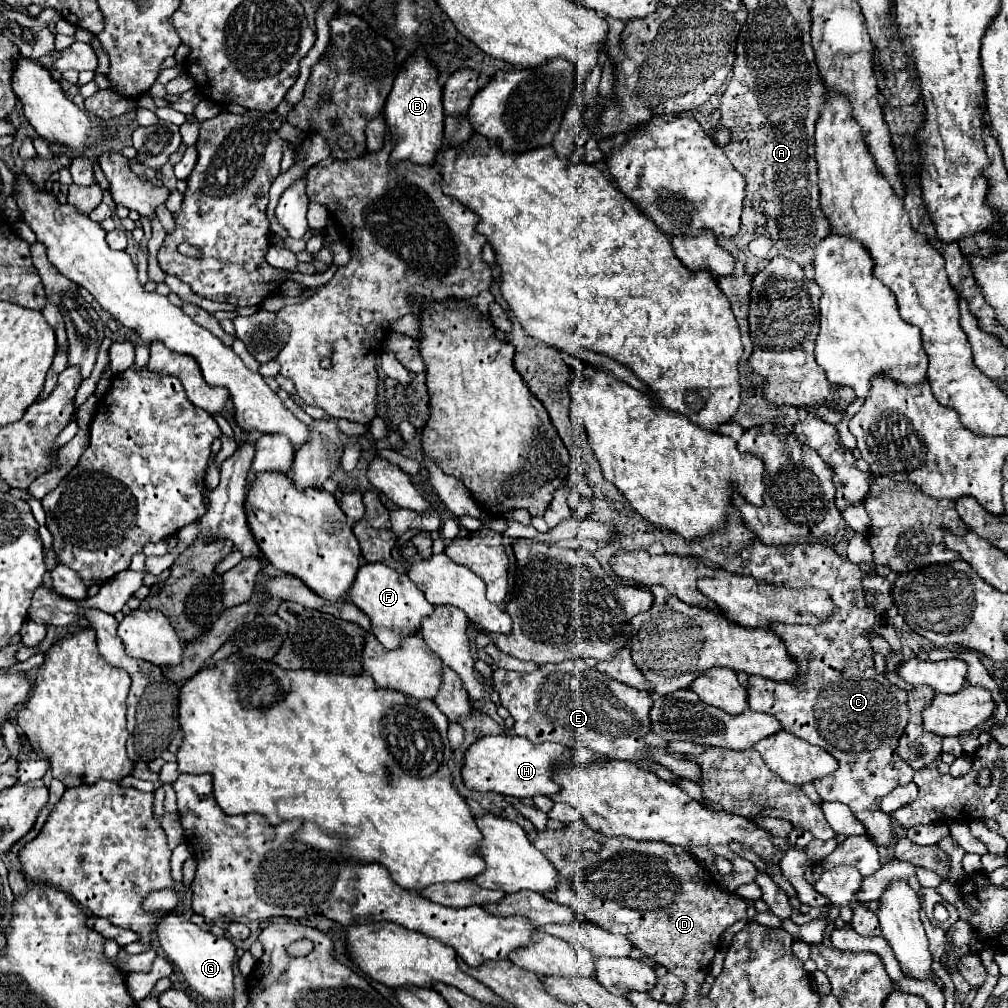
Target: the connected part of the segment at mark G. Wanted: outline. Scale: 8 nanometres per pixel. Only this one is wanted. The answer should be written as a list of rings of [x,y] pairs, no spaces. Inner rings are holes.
[[[173,889],[155,891],[143,903],[147,911],[157,911],[157,909],[167,911],[167,917],[163,917],[157,925],[161,949],[167,953],[167,959],[173,961],[173,965],[177,965],[177,969],[181,971],[183,979],[191,989],[195,989],[207,1001],[229,1005],[235,999],[235,985],[233,985],[235,975],[231,969],[231,961],[235,957],[235,945],[227,937],[215,937],[213,933],[199,929],[199,925],[195,925],[193,921],[177,917],[175,913],[177,903],[179,903],[179,897],[175,895]]]

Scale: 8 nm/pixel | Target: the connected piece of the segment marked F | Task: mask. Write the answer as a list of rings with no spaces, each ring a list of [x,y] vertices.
[[[367,563],[359,569],[357,579],[349,589],[349,601],[371,619],[371,633],[387,649],[397,649],[401,639],[417,635],[421,621],[433,613],[433,605],[427,603],[423,591],[419,591],[407,575],[401,575],[383,563]]]

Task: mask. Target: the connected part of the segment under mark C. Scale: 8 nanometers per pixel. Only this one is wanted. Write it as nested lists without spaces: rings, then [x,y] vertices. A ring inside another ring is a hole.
[[[755,539],[743,549],[741,559],[745,573],[753,579],[795,589],[817,587],[831,595],[837,611],[829,617],[829,621],[817,627],[771,627],[771,631],[785,641],[789,655],[797,659],[799,677],[791,683],[749,677],[749,709],[773,715],[781,721],[785,731],[823,747],[839,761],[839,769],[835,773],[813,783],[817,793],[823,801],[849,805],[855,817],[865,825],[865,835],[877,847],[887,849],[893,841],[893,823],[889,815],[879,811],[881,797],[913,779],[911,767],[907,767],[897,753],[899,735],[903,735],[909,719],[909,707],[907,693],[893,685],[887,677],[877,675],[873,665],[875,651],[869,641],[877,637],[873,629],[875,609],[867,601],[869,591],[861,581],[867,573],[823,545],[779,549]],[[887,693],[891,693],[891,697],[885,699],[883,695]]]

